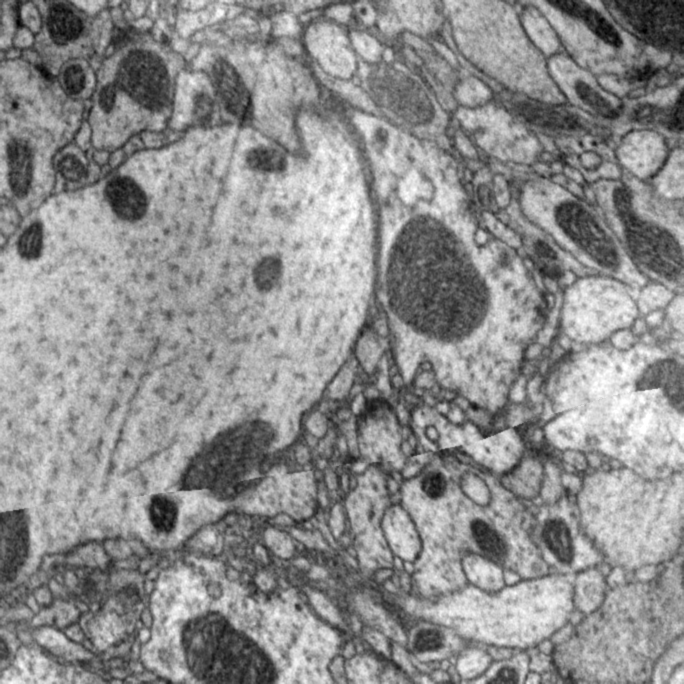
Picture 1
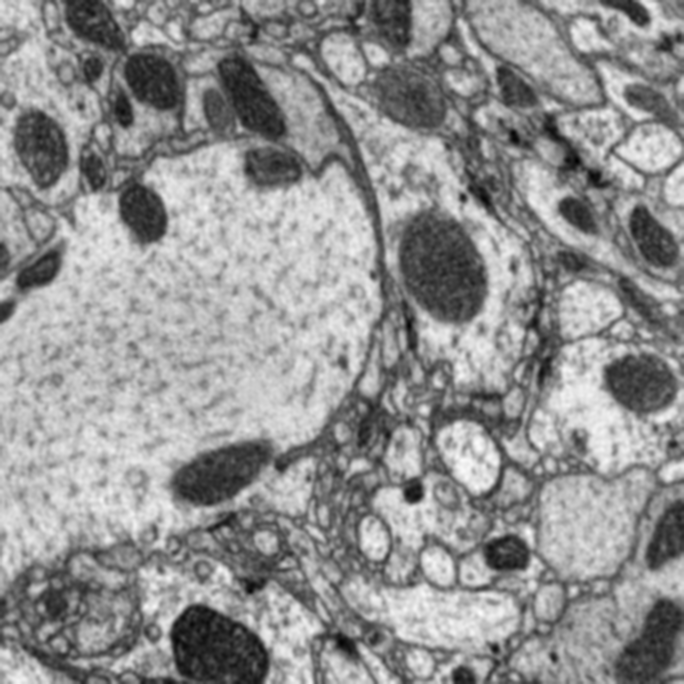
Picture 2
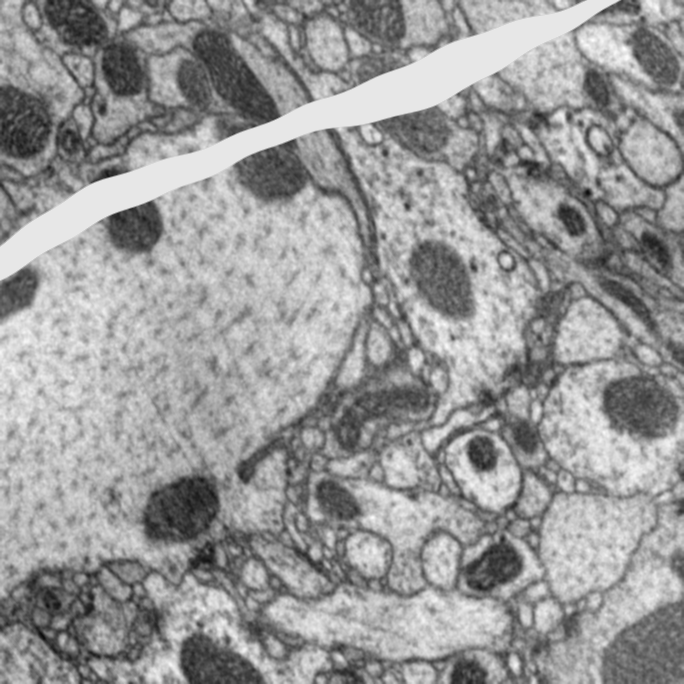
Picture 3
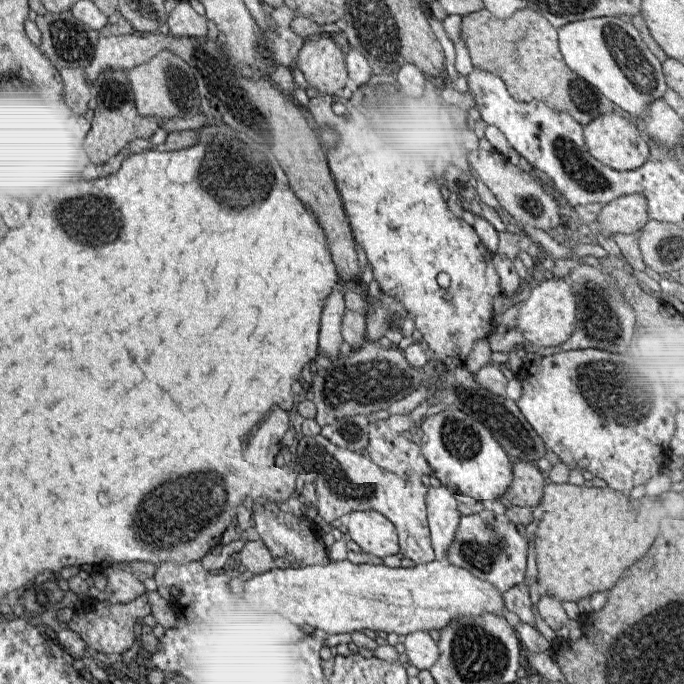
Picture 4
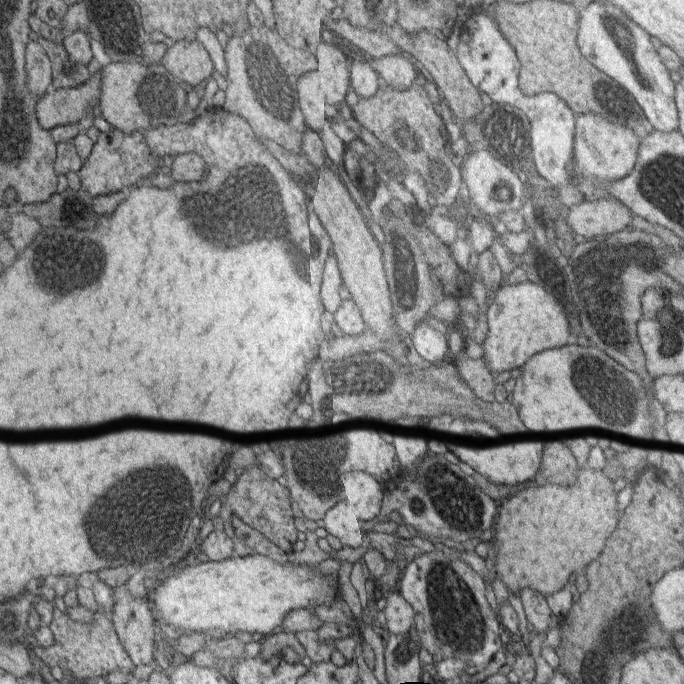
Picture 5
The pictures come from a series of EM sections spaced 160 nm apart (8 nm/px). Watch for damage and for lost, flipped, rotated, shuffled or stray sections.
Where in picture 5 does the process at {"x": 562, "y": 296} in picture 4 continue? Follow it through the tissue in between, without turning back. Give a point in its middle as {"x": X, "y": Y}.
{"x": 522, "y": 319}

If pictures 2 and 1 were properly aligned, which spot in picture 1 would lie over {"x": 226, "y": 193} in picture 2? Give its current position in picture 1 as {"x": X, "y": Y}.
{"x": 203, "y": 188}

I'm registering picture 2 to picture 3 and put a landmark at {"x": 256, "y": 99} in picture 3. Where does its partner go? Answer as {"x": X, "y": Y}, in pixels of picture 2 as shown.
{"x": 269, "y": 124}

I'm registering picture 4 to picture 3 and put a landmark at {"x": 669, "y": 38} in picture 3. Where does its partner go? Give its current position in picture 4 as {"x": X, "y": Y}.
{"x": 646, "y": 41}

